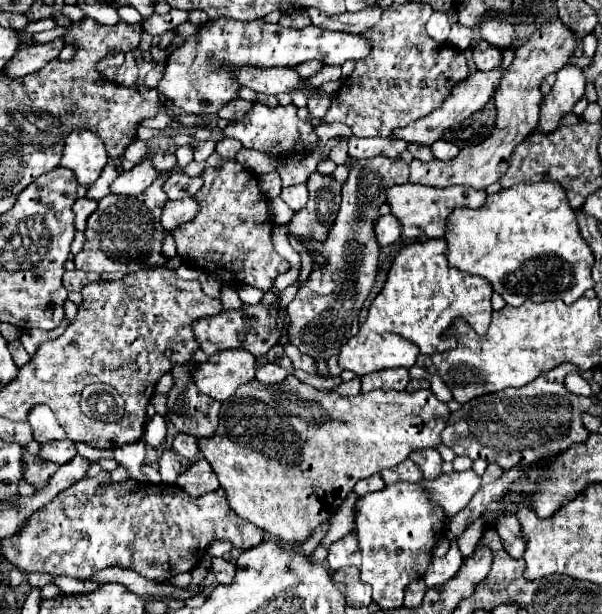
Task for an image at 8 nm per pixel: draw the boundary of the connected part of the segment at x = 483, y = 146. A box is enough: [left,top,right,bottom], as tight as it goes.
[410,19,576,189]

